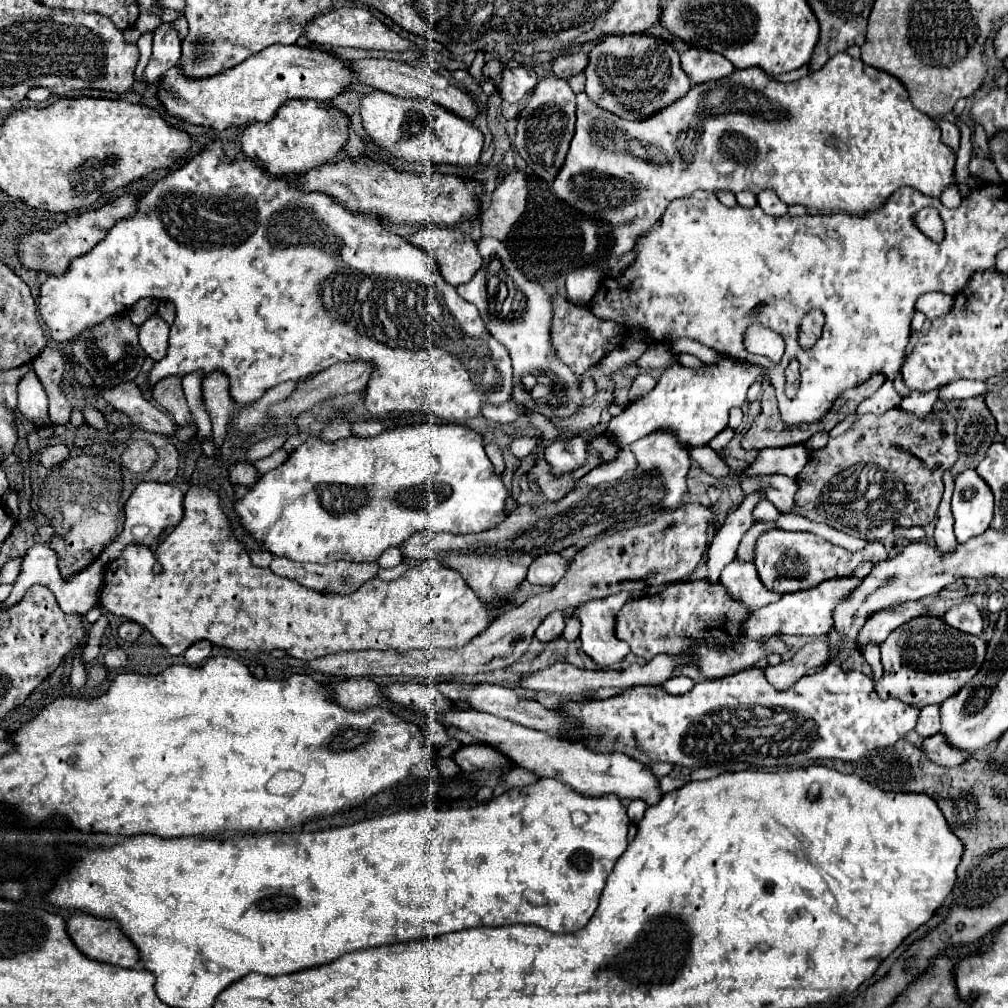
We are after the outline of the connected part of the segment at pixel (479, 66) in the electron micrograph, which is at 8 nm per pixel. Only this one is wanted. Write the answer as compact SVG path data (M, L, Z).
M478 51L476 53L476 57L474 61L471 64L471 67L469 68L470 74L474 77L475 81L480 84L482 82L483 78L483 67L485 65L484 61L485 52L484 51Z

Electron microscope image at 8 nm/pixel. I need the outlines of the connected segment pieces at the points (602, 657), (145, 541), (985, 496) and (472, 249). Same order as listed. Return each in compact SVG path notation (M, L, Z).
M622 591L611 595L611 597L603 597L599 601L587 601L587 605L579 605L579 609L575 609L575 613L581 619L581 635L579 635L579 639L581 639L581 651L587 657L591 657L597 663L599 669L609 669L611 665L623 661L631 653L631 649L629 649L627 643L615 639L615 631L613 631L615 629L615 625L613 625L615 623L615 613L629 599L631 599L631 593Z
M141 483L131 497L125 503L125 525L123 531L119 533L119 537L107 545L107 549L101 553L101 561L103 563L111 563L115 561L115 557L119 557L119 553L125 549L127 543L141 543L141 545L157 545L161 541L163 535L167 535L179 521L183 519L183 493L169 483Z
M967 469L967 487L955 487L951 509L959 543L989 529L993 519L993 493L975 469Z
M429 225L413 233L409 241L429 253L437 261L443 279L455 287L469 281L483 263L477 243L465 229Z

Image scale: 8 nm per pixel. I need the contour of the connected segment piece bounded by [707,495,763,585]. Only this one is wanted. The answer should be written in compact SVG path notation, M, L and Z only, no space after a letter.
M761 495L745 497L743 505L739 509L735 509L733 513L729 513L727 521L717 529L713 543L709 547L709 561L707 561L707 567L709 567L707 579L711 585L719 583L719 573L721 573L723 565L729 565L735 559L743 533L747 533L747 529L753 525L751 511L761 499L763 499Z

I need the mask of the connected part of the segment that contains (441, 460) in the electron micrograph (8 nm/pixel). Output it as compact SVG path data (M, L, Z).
M423 423L423 425L407 425L383 431L375 437L347 437L339 439L335 443L325 443L319 437L311 437L305 441L299 449L295 449L283 465L277 469L265 473L257 479L257 483L235 503L235 513L239 517L239 525L259 543L265 545L265 549L271 555L287 557L291 561L309 561L309 563L331 563L331 561L377 561L379 555L389 547L401 547L411 535L419 531L431 531L431 533L481 533L487 531L501 521L505 521L505 499L509 491L499 475L495 475L495 467L485 455L483 449L483 437L469 429L467 425L459 423Z

